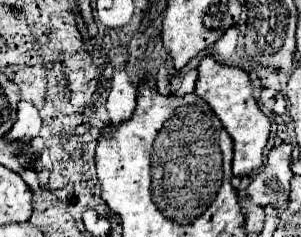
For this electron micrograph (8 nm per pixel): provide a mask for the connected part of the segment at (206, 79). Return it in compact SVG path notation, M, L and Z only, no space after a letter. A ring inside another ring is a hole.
M204 57L198 65L194 95L198 95L210 105L214 115L220 119L220 123L232 137L232 143L234 143L232 173L236 177L246 177L248 173L258 169L262 165L262 155L264 155L264 147L270 133L270 121L256 105L248 73L238 67L222 67L220 63L214 61L214 57Z

